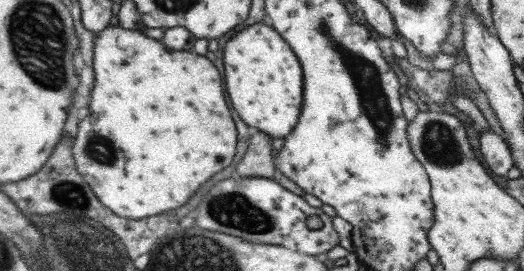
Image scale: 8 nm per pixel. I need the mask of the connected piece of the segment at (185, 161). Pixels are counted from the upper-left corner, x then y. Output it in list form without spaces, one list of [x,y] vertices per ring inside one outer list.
[[[107,25],[101,32],[95,35],[95,47],[93,47],[93,69],[95,77],[95,87],[91,93],[91,113],[89,117],[85,117],[79,123],[79,133],[77,139],[73,143],[73,158],[75,158],[75,168],[77,172],[83,176],[83,180],[91,186],[91,190],[98,197],[98,200],[111,209],[118,217],[128,218],[131,220],[141,220],[150,218],[151,216],[171,211],[171,209],[179,209],[183,207],[191,195],[195,195],[215,173],[219,173],[221,169],[229,167],[231,161],[235,159],[235,151],[237,151],[237,129],[231,117],[231,109],[227,105],[227,95],[225,95],[225,87],[223,87],[223,77],[219,73],[219,69],[201,55],[195,53],[187,53],[187,51],[173,51],[167,49],[162,40],[153,39],[142,31],[135,29],[121,29],[121,27]]]

